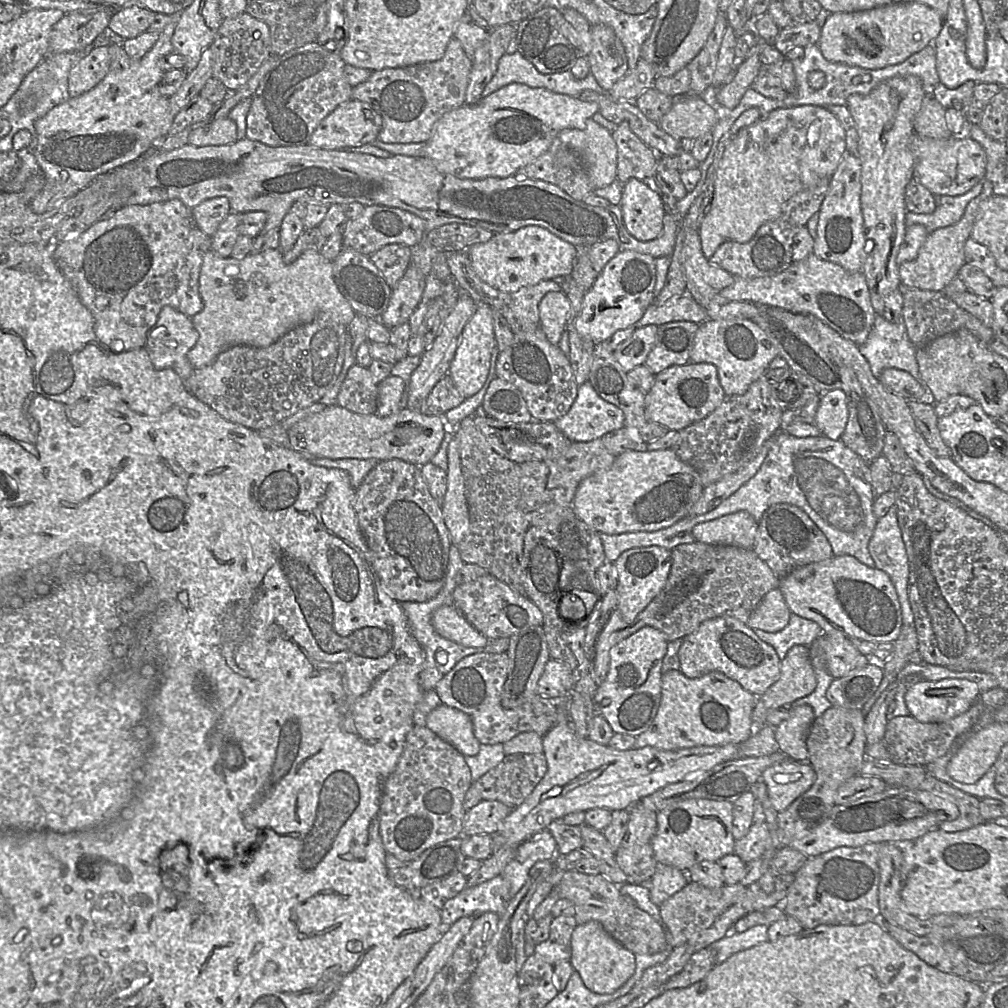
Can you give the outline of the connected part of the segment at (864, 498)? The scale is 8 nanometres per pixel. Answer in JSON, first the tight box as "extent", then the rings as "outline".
{"extent":[599,432,877,567],"outline":[[[781,432],[778,434],[777,442],[769,451],[758,472],[713,510],[698,516],[687,516],[669,527],[654,532],[636,531],[617,535],[600,533],[599,537],[602,541],[607,561],[614,563],[623,552],[632,548],[660,546],[671,551],[678,545],[694,543],[696,540],[692,535],[692,529],[697,524],[738,511],[748,512],[759,522],[763,513],[772,505],[786,503],[799,507],[808,515],[827,538],[831,545],[833,556],[850,555],[862,564],[874,567],[874,561],[868,551],[868,544],[877,522],[873,513],[873,501],[869,464],[864,462],[840,439],[832,440],[824,435],[799,438]]]}

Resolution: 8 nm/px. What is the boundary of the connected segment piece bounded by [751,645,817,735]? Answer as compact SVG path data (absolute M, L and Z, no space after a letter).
M793 646L780 662L779 678L756 700L751 715L751 735L757 734L766 725L765 718L770 710L809 695L816 685L809 646Z

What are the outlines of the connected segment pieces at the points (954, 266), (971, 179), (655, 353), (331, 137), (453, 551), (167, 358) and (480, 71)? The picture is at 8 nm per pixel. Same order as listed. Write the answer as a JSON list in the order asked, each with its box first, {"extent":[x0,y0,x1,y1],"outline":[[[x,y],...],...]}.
[{"extent":[899,180,993,291],"outline":[[[985,180],[982,192],[972,199],[961,218],[953,225],[930,232],[920,247],[917,257],[899,265],[899,276],[902,288],[918,288],[929,291],[942,291],[955,277],[959,275],[961,267],[966,263],[964,247],[970,237],[981,202],[993,195],[993,185]]]},{"extent":[911,132,987,197],"outline":[[[914,132],[911,150],[916,163],[913,178],[936,197],[959,196],[971,190],[985,178],[987,156],[983,147],[963,134],[948,139],[921,138]]]},{"extent":[643,321,699,375],"outline":[[[690,321],[659,325],[655,342],[643,365],[656,375],[671,366],[690,363],[698,328],[699,324]]]},{"extent":[308,98,381,150],"outline":[[[350,98],[318,124],[308,144],[326,150],[355,148],[373,142],[381,128],[381,116],[368,103]]]},{"extent":[399,544,484,691],"outline":[[[452,544],[449,550],[448,574],[446,582],[438,595],[426,602],[399,602],[403,608],[412,635],[425,651],[425,662],[419,674],[419,684],[424,691],[434,690],[438,682],[464,657],[483,651],[484,648],[465,647],[440,636],[432,625],[432,615],[439,607],[453,605],[453,592],[457,586],[456,576],[464,566],[457,545]]]},{"extent":[144,306,198,382],"outline":[[[165,306],[148,332],[144,349],[155,369],[170,368],[184,382],[195,370],[187,355],[197,340],[198,333],[191,318]]]},{"extent":[465,23,516,104],"outline":[[[509,23],[490,29],[476,50],[465,95],[466,104],[474,104],[481,99],[484,88],[496,73],[499,60],[515,37],[516,25]]]}]

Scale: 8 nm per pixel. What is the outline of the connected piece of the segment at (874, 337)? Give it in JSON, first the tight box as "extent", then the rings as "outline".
{"extent":[859,314,919,379],"outline":[[[876,314],[869,336],[859,346],[859,349],[876,378],[879,378],[885,369],[896,368],[904,370],[919,379],[919,369],[916,360],[917,348],[910,341],[904,323],[893,323],[886,320],[883,314]]]}

